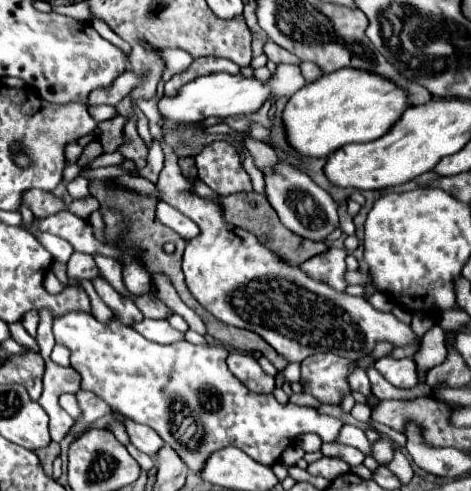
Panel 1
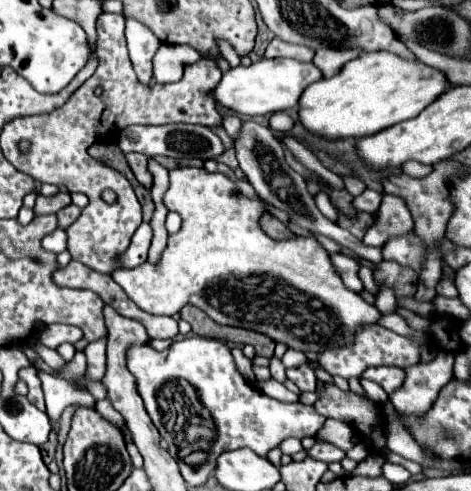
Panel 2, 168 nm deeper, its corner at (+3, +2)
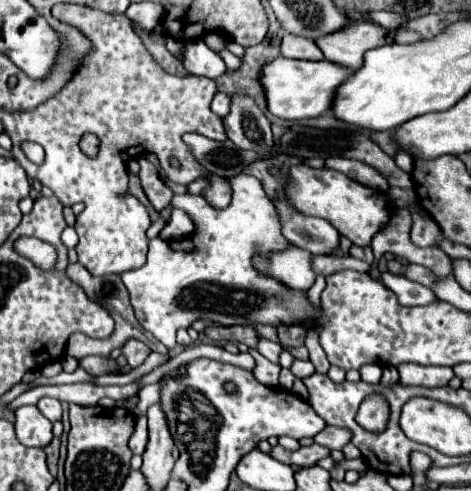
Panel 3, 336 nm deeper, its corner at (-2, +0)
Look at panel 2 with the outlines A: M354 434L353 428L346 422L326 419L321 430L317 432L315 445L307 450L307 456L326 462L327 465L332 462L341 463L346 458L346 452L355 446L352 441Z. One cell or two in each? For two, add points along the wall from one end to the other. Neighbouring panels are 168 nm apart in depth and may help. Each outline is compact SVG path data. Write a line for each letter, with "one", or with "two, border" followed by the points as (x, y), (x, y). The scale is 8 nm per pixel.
A: two, border (317, 440), (332, 443), (345, 452)

